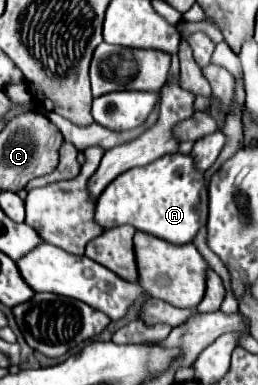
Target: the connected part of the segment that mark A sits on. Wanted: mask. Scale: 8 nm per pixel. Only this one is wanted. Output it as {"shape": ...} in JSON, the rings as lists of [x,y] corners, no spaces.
{"shape":[[[167,154],[147,166],[131,168],[115,178],[97,198],[95,220],[103,228],[131,224],[141,232],[159,236],[173,244],[191,242],[207,222],[207,184],[205,172],[197,170],[187,154]]]}

